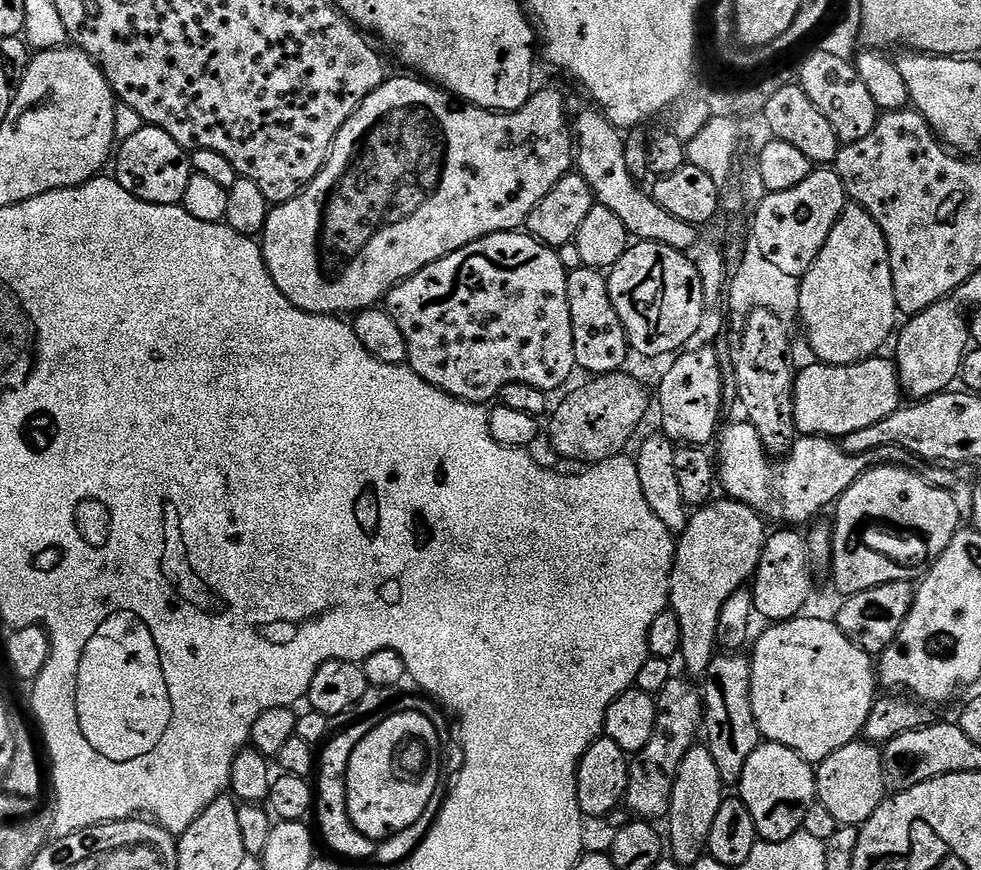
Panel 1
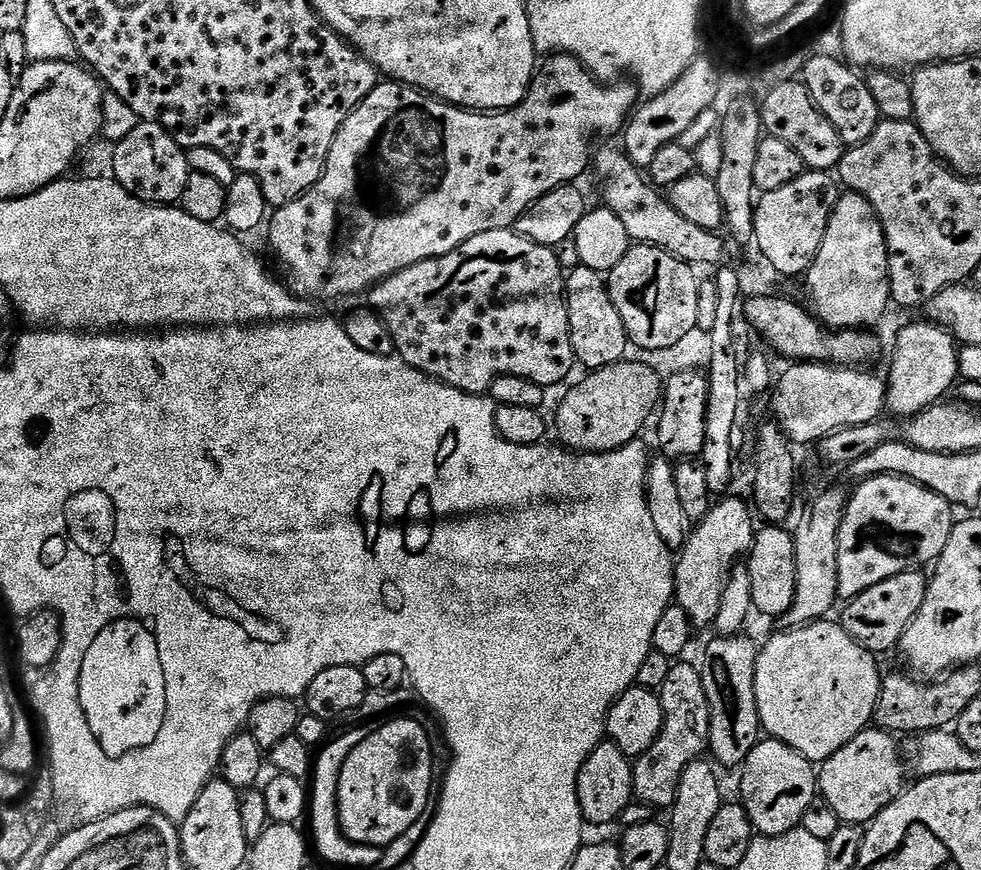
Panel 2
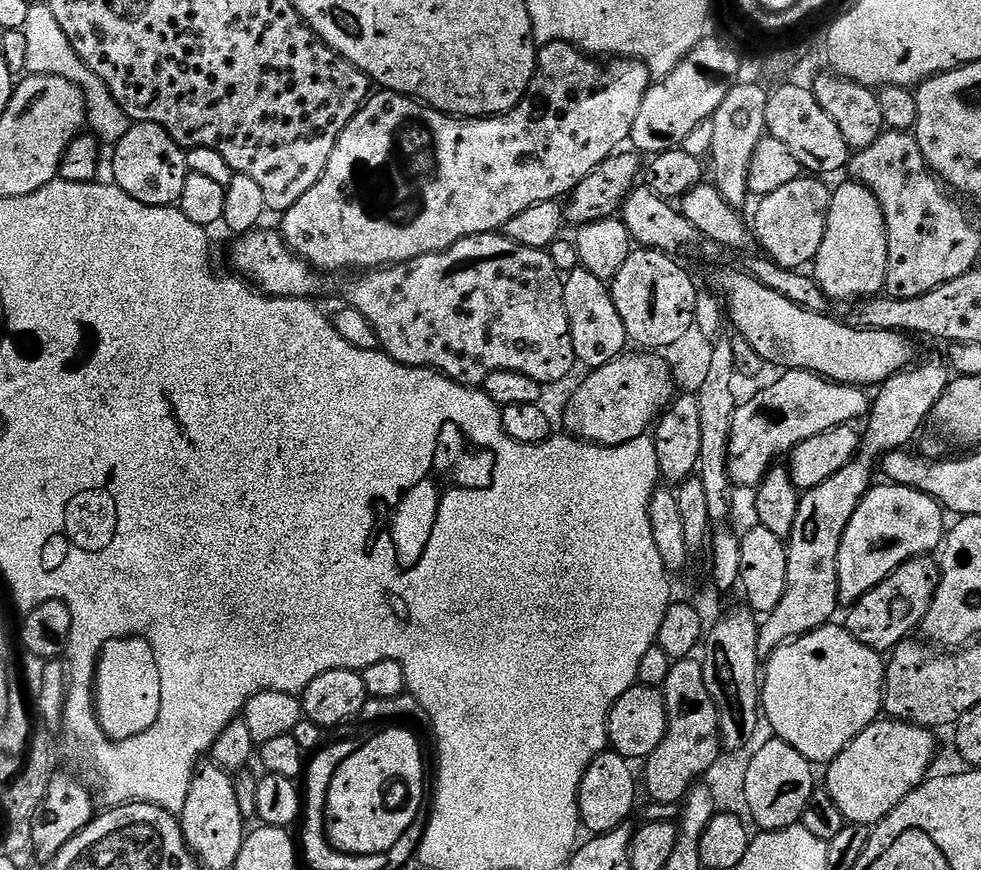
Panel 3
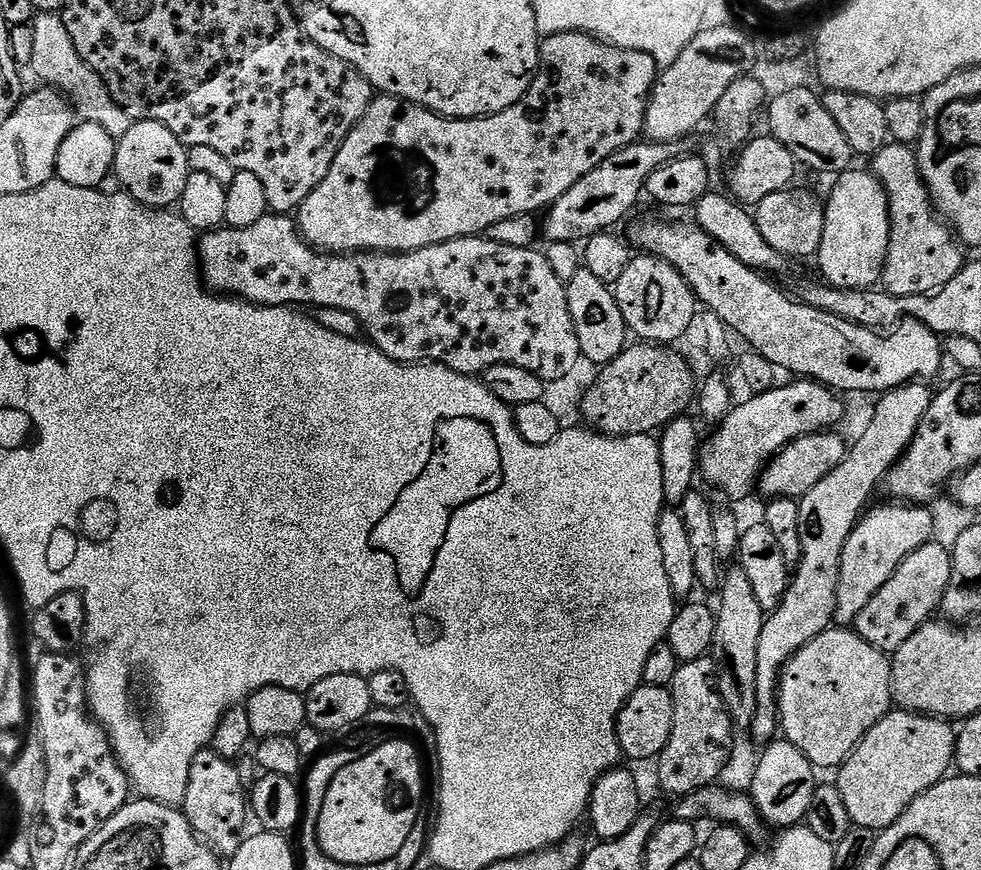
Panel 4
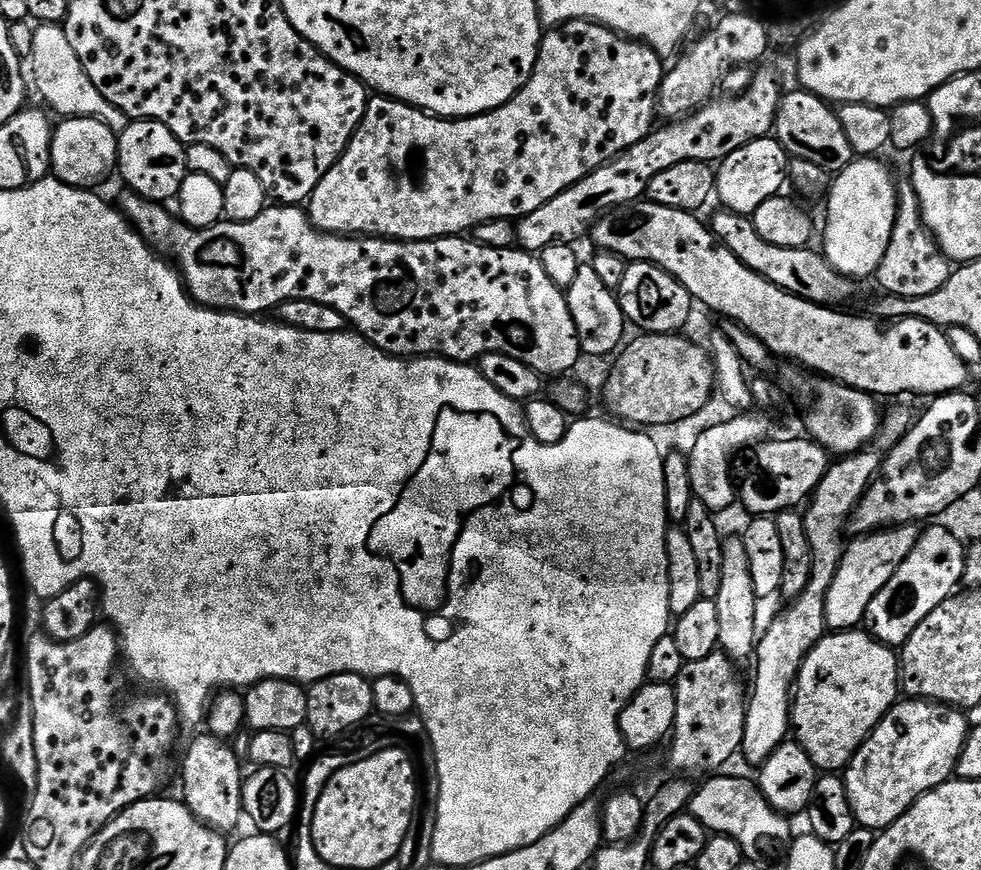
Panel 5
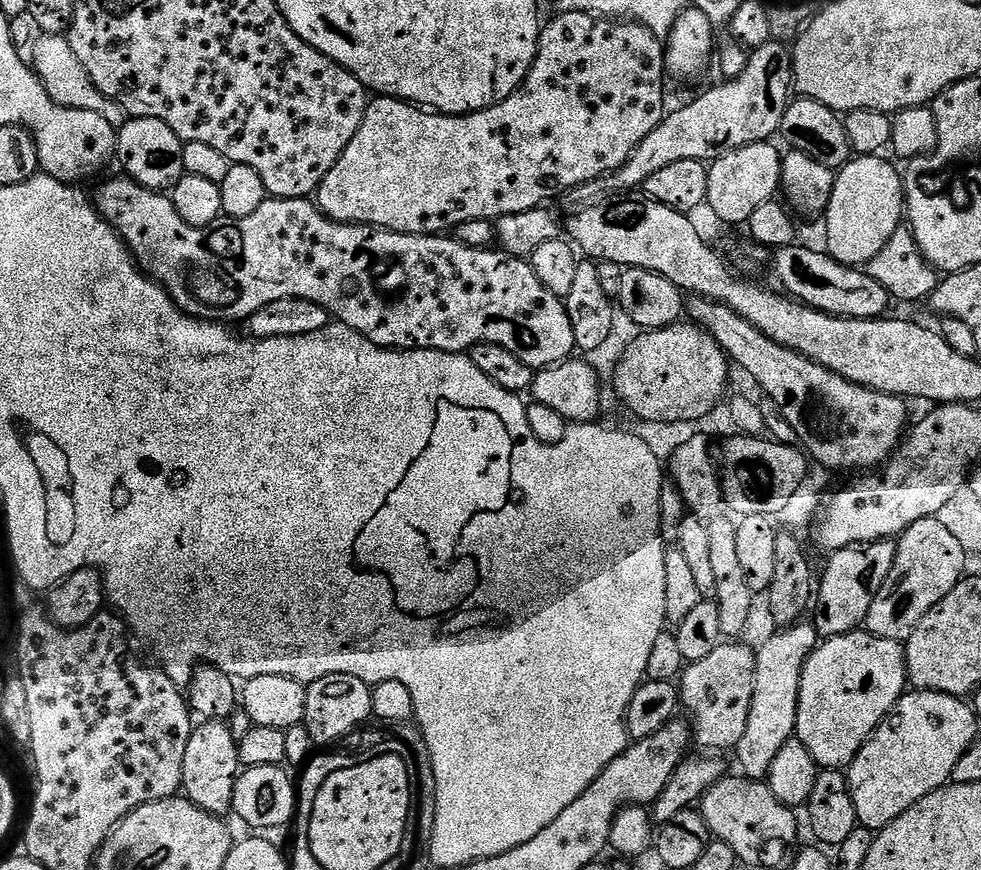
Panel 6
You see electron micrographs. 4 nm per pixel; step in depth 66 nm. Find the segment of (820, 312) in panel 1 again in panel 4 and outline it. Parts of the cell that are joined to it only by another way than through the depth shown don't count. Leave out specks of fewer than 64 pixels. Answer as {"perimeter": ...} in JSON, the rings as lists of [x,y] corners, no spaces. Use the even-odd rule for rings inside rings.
{"perimeter":[[[849,170],[826,196],[824,233],[818,253],[820,272],[833,288],[871,289],[881,283],[890,242],[890,214],[886,190],[871,171]]]}

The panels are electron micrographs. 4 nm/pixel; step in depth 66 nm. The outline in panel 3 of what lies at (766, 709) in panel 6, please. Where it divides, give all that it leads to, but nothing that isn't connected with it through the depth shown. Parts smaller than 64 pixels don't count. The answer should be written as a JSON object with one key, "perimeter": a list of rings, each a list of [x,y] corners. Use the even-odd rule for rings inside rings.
{"perimeter":[[[936,360],[920,363],[913,363],[879,385],[877,392],[880,393],[871,401],[866,417],[868,429],[863,429],[856,459],[842,466],[838,474],[826,478],[826,482],[807,489],[801,495],[793,532],[786,540],[788,585],[782,602],[778,602],[778,606],[774,606],[774,610],[765,615],[760,624],[758,654],[761,658],[771,656],[783,644],[791,644],[807,632],[824,627],[835,617],[832,615],[840,604],[838,550],[842,546],[842,534],[846,534],[846,526],[850,518],[854,518],[854,510],[858,510],[862,498],[873,487],[872,468],[874,472],[878,461],[886,453],[898,452],[911,445],[908,443],[919,434],[920,427],[929,423],[938,398],[942,398],[948,385],[950,372],[943,363],[940,365]]]}

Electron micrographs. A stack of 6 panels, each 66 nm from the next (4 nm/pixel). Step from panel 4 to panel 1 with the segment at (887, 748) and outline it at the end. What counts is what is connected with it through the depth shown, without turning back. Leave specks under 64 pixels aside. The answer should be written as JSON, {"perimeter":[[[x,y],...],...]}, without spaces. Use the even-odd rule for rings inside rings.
{"perimeter":[[[853,742],[834,750],[820,764],[815,765],[816,798],[826,806],[841,826],[863,826],[886,798],[884,757],[881,749],[871,742]]]}

